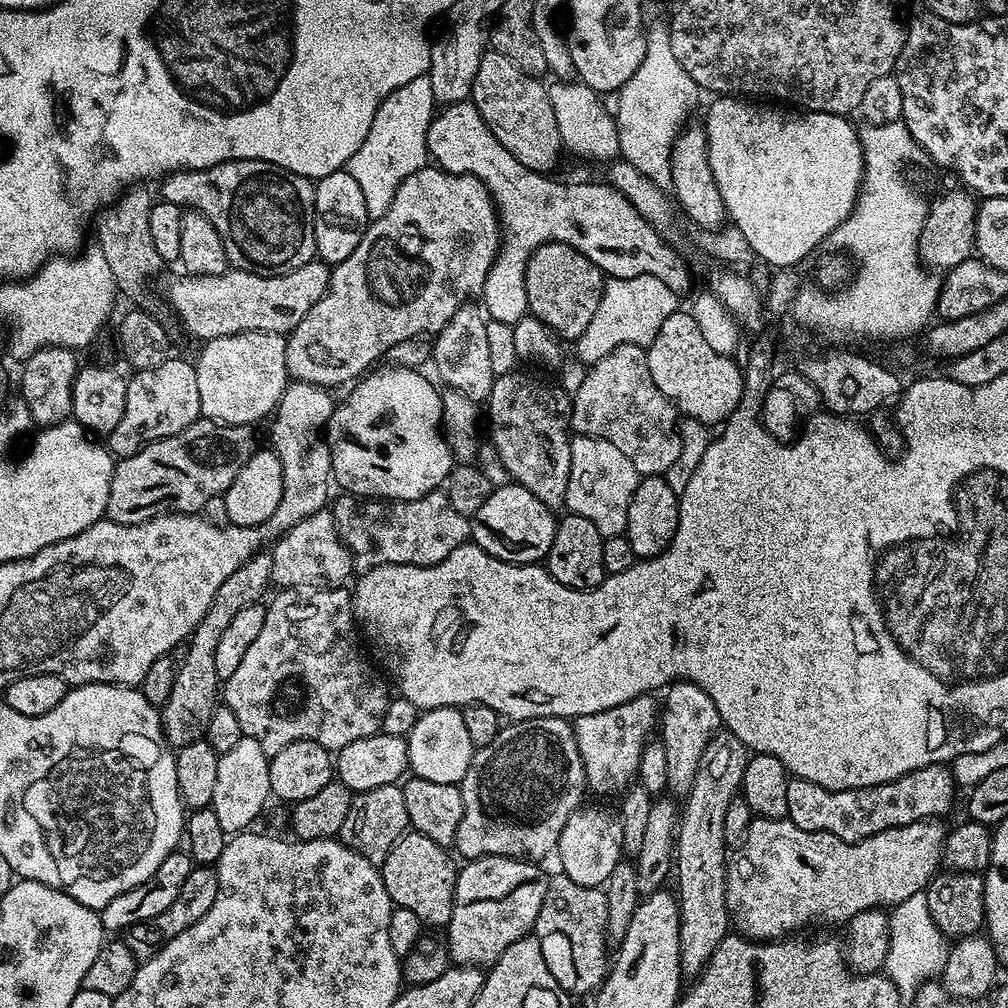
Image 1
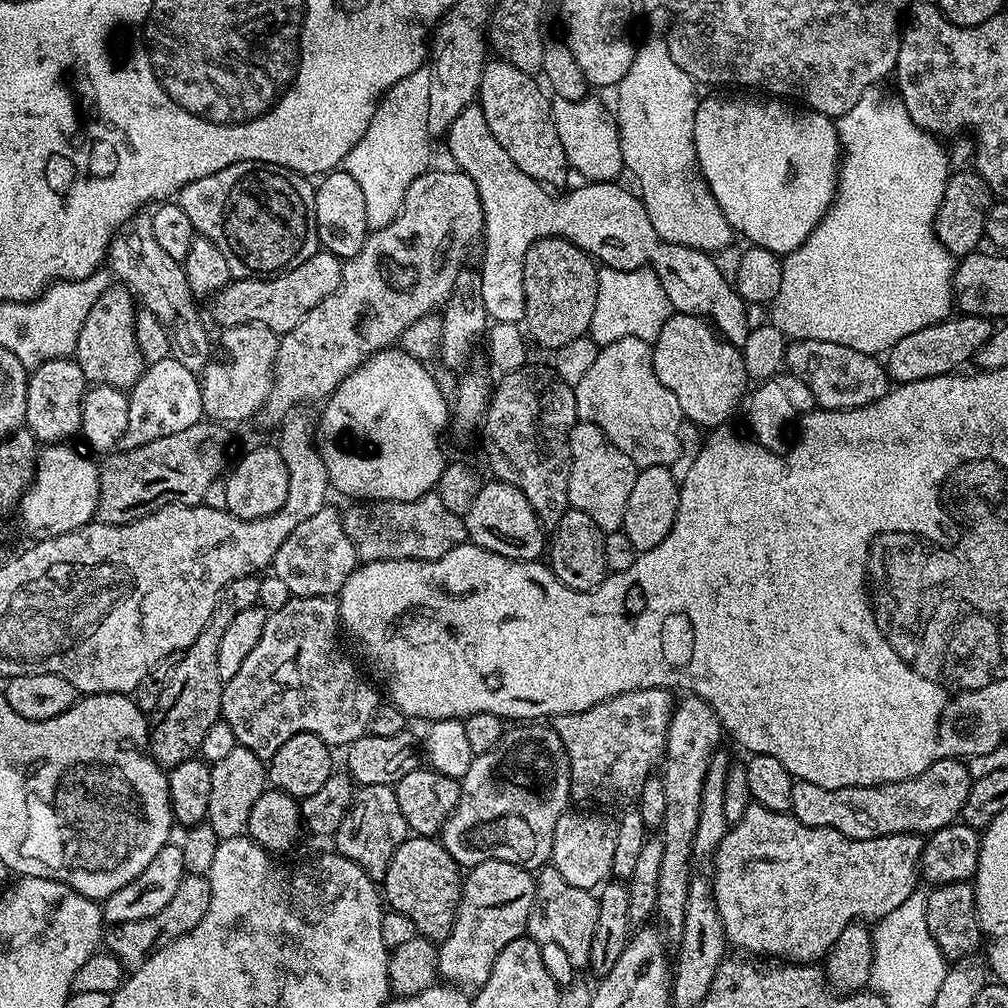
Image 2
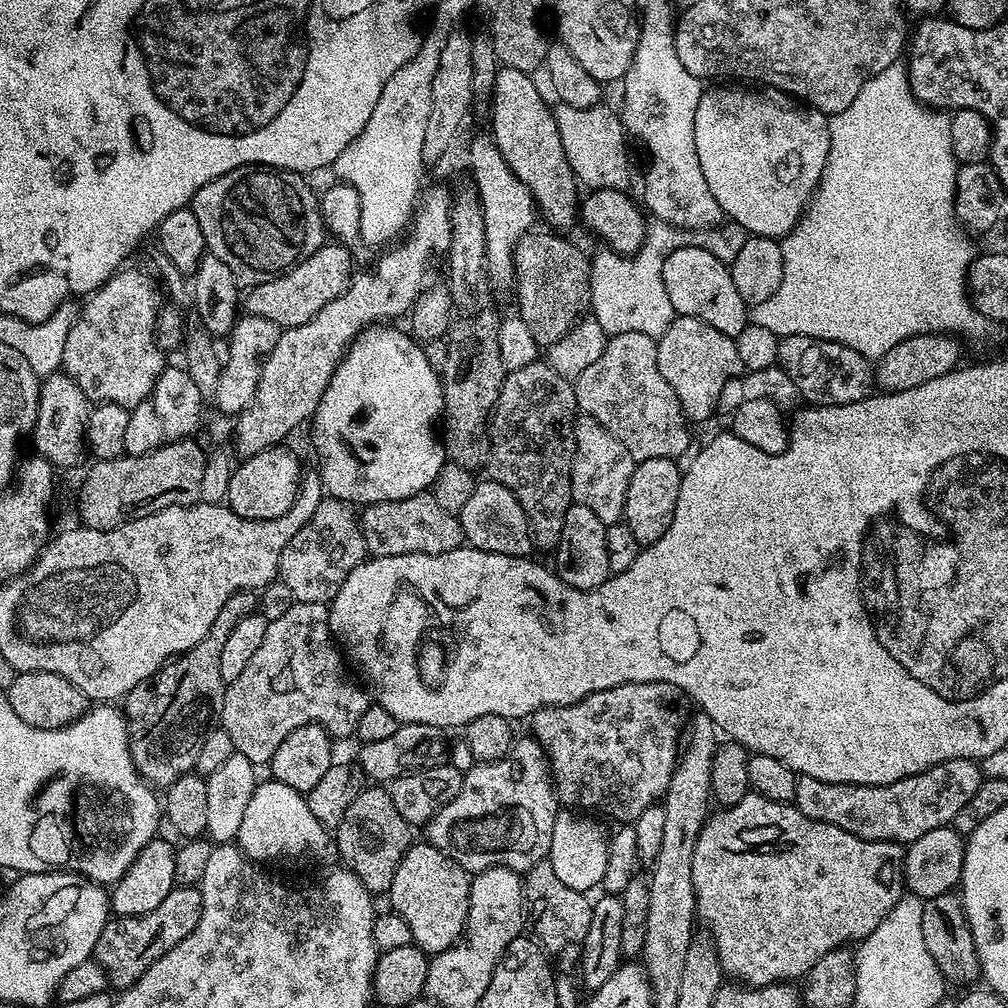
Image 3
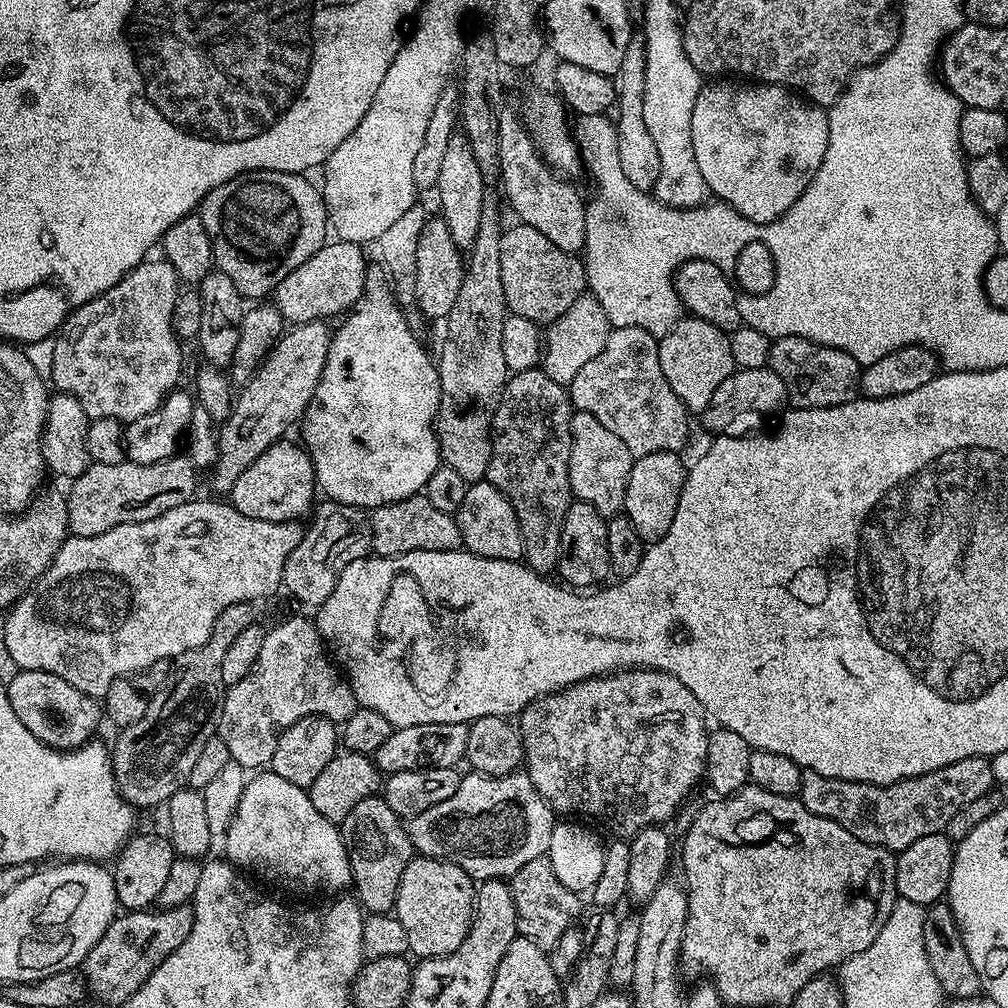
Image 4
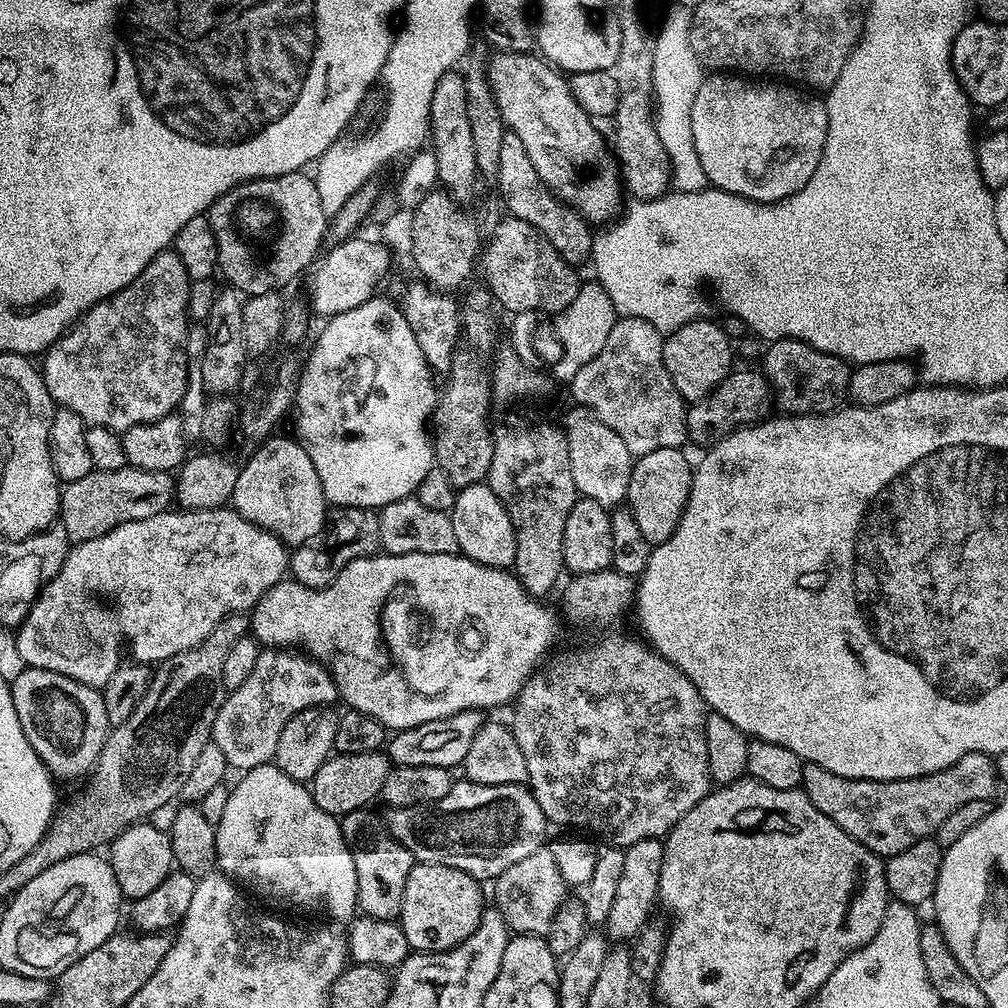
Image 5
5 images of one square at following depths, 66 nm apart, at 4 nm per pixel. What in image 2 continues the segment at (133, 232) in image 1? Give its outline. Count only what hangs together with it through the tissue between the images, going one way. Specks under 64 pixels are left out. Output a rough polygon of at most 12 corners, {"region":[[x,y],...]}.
{"region":[[137,214],[108,247],[111,275],[161,322],[173,358],[203,373],[214,340],[183,263]]}

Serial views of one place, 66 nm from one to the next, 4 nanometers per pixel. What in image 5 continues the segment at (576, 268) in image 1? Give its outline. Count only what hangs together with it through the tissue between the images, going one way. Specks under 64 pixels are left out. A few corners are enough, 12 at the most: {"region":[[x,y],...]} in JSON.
{"region":[[514,215],[482,248],[483,283],[508,314],[559,314],[582,283]]}

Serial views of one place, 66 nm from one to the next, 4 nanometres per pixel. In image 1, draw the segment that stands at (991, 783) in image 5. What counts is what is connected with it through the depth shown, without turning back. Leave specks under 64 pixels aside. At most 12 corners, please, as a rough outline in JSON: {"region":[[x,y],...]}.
{"region":[[947,763],[831,792],[789,779],[787,819],[856,844],[944,818]]}

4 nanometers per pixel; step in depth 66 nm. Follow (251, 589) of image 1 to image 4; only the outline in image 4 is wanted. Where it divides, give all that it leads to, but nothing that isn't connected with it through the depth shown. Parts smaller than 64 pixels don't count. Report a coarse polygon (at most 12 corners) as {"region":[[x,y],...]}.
{"region":[[235,604],[178,654],[148,714],[110,748],[137,809],[187,785],[217,731],[222,661],[246,626]]}

